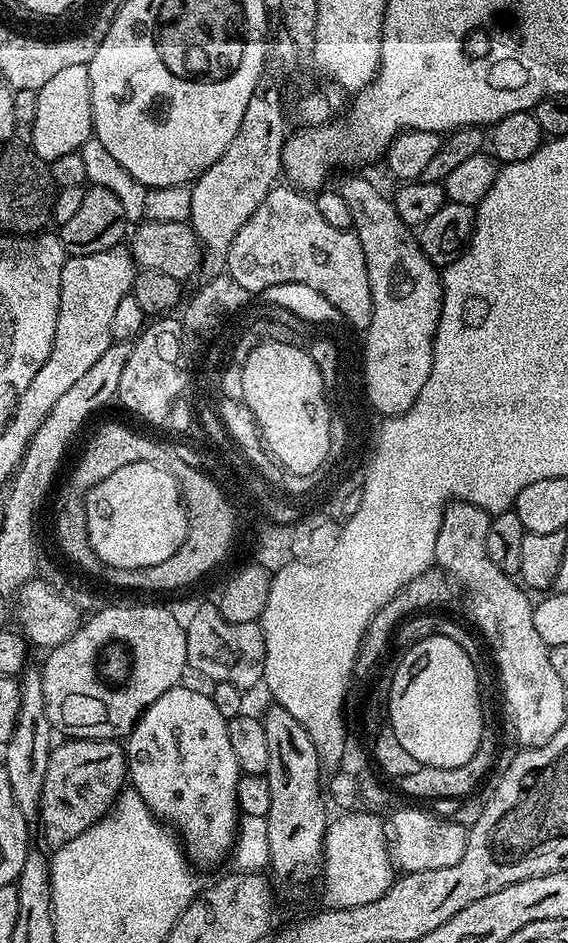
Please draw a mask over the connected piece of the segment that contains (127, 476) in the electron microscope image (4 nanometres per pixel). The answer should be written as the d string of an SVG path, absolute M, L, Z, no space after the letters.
M130 462L122 470L114 470L110 478L102 478L84 498L84 521L86 534L94 554L104 564L115 568L149 568L166 562L188 533L188 509L180 494L180 486L167 468L150 462Z

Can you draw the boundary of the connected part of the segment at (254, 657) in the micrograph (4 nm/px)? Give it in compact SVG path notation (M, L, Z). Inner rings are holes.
M215 603L204 604L189 620L186 634L186 658L188 668L205 676L212 684L229 684L241 690L249 690L264 678L266 662L266 638L264 629L257 622L226 622Z

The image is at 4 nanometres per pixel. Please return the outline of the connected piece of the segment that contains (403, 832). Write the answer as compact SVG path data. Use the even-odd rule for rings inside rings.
M412 806L416 808L400 808L390 820L390 847L395 867L401 873L421 872L422 870L442 870L442 866L454 866L458 858L466 851L466 842L468 841L468 828L465 825L456 823L455 819L448 818L443 820L440 816L435 816L432 812L423 812L423 807Z

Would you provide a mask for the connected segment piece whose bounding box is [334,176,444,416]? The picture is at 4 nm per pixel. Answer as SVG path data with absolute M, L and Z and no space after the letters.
M344 176L334 184L334 190L342 194L346 206L350 206L351 231L355 232L358 242L362 242L362 254L366 254L366 274L370 278L370 294L374 302L370 326L362 336L368 342L368 393L384 412L400 416L400 408L406 406L411 395L418 391L418 382L425 383L426 378L430 378L434 338L444 301L444 281L436 265L421 250L417 233L404 225L391 199L387 195L384 197L366 177Z

